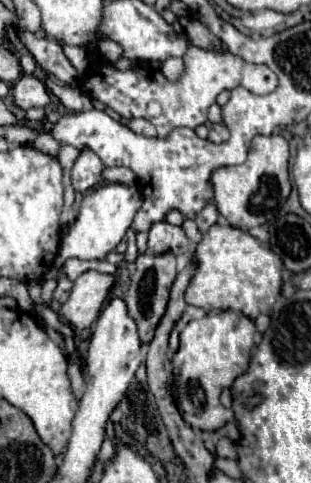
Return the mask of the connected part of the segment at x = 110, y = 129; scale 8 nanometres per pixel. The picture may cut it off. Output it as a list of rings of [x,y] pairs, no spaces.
[[[242,88],[232,90],[226,106],[222,106],[224,124],[230,130],[230,140],[224,144],[212,144],[210,140],[200,140],[190,128],[176,128],[168,138],[146,138],[132,132],[128,126],[110,118],[104,110],[90,110],[80,114],[62,116],[50,134],[60,144],[70,144],[74,148],[90,148],[104,166],[126,166],[130,168],[142,186],[144,204],[134,218],[134,232],[148,232],[152,224],[162,222],[170,210],[182,212],[184,218],[194,218],[206,204],[210,204],[214,190],[210,176],[216,168],[236,166],[246,160],[250,142],[256,134],[270,136],[288,114],[276,106],[276,94],[272,98],[250,94]]]

